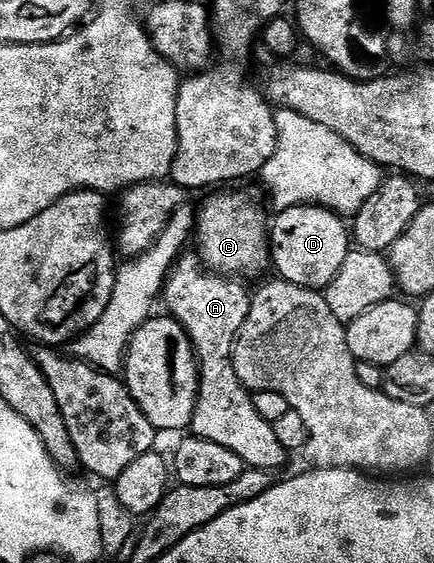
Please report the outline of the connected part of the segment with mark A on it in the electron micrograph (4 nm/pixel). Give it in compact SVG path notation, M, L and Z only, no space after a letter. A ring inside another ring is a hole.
M185 252L177 257L176 264L172 266L168 280L164 283L162 301L168 304L167 312L188 333L192 340L192 350L196 352L196 363L200 366L200 390L196 396L196 406L192 416L190 433L193 437L201 437L210 443L219 443L234 451L238 459L244 461L249 469L267 469L277 471L284 465L284 460L290 457L289 450L278 443L277 437L272 430L272 422L262 419L258 411L254 411L252 393L238 379L232 362L232 352L236 346L236 336L242 331L242 323L246 323L246 315L252 306L253 294L243 280L233 279L231 276L221 276L211 272L201 262L201 258L194 252Z

